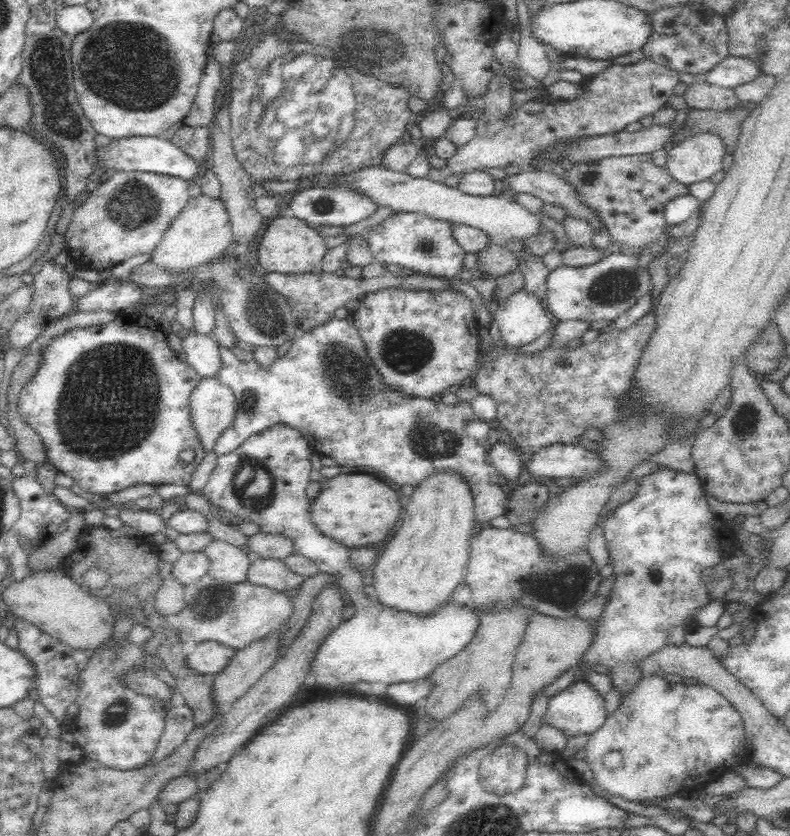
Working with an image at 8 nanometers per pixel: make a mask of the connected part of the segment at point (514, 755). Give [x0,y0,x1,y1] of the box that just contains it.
[478,743,528,796]

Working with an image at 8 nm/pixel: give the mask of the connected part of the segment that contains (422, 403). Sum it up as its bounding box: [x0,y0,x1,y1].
[213,316,508,527]

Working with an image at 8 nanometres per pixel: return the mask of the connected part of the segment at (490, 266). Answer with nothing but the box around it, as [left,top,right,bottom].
[475,242,518,278]

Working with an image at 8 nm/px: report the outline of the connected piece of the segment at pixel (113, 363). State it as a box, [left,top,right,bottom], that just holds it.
[17,313,206,498]

